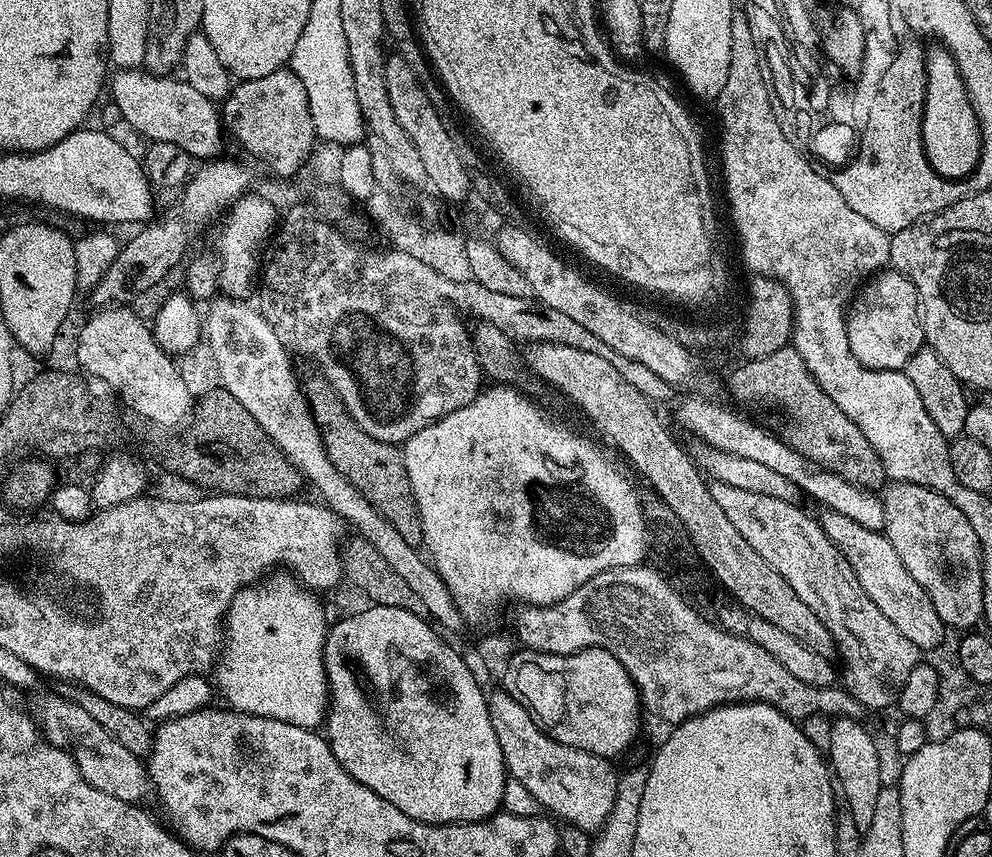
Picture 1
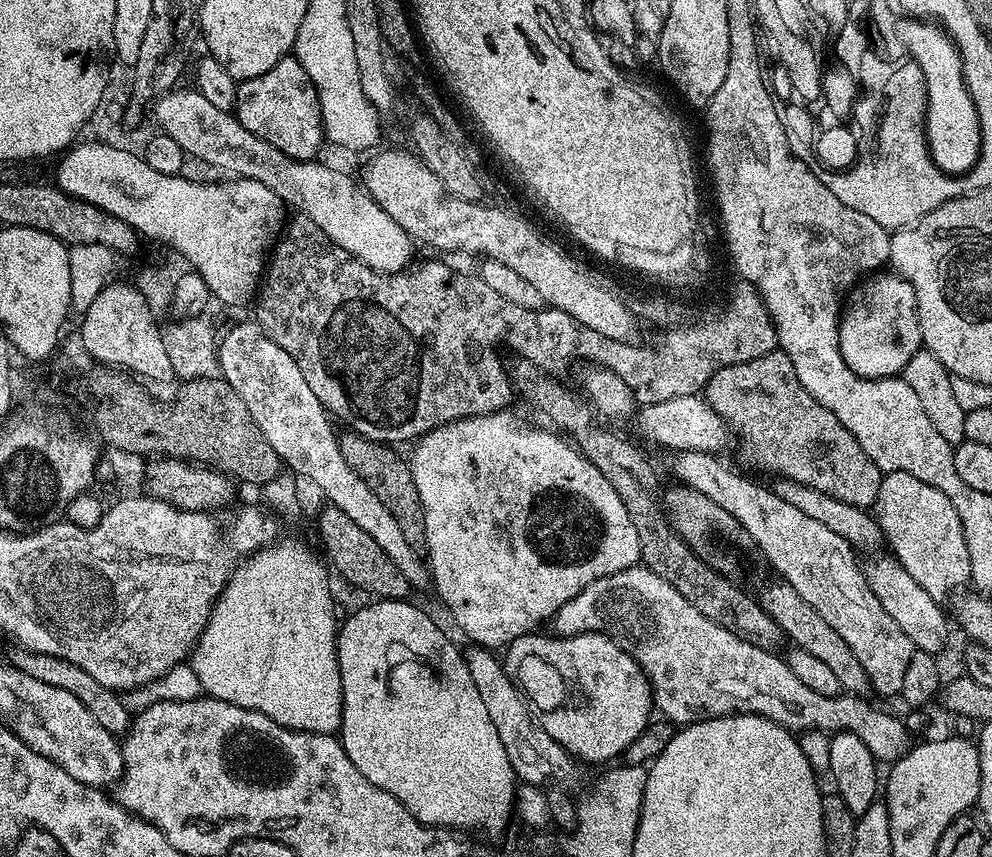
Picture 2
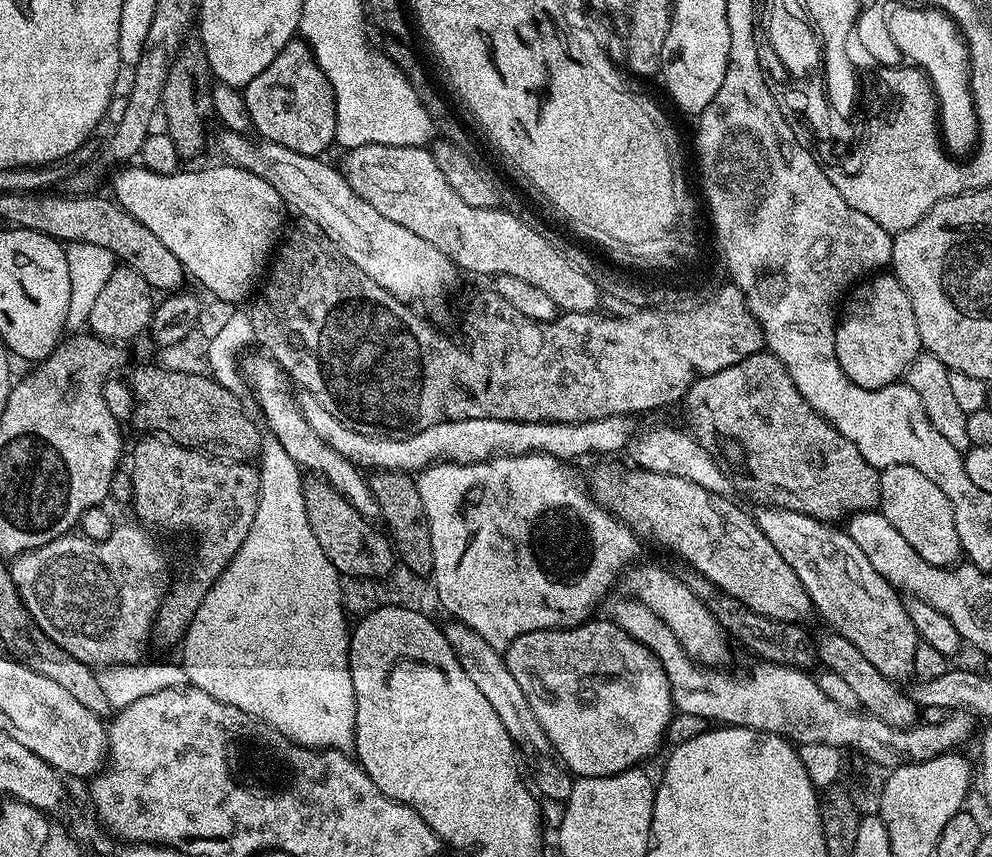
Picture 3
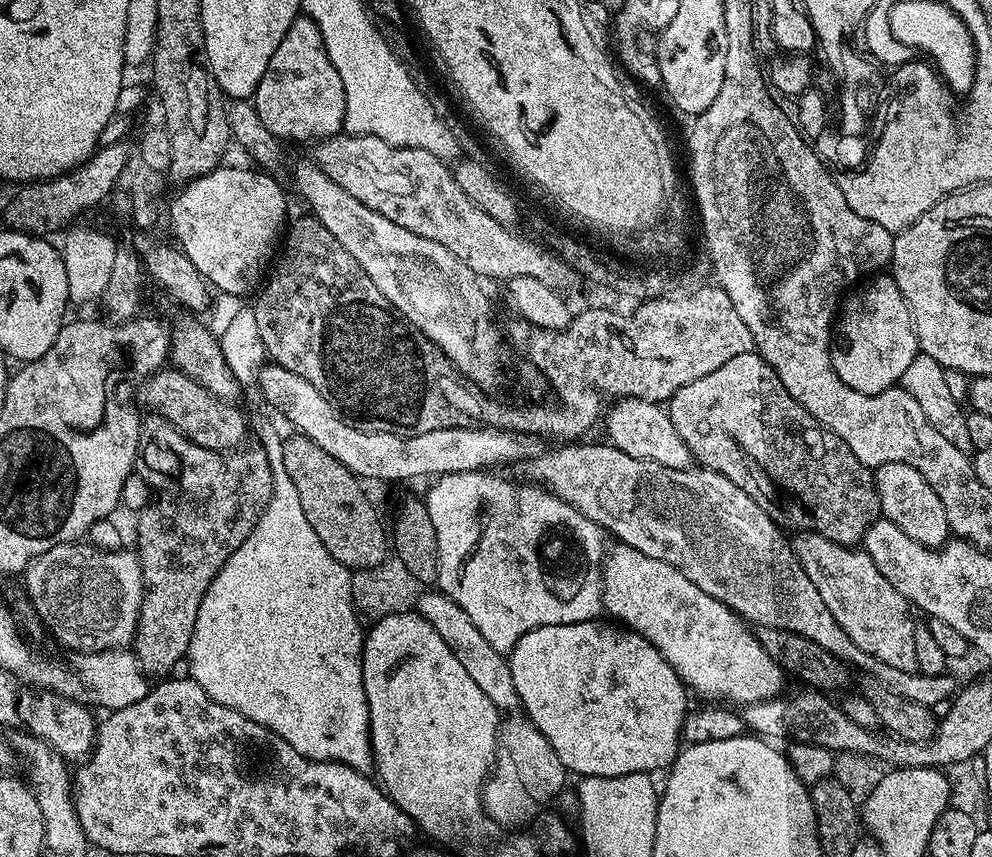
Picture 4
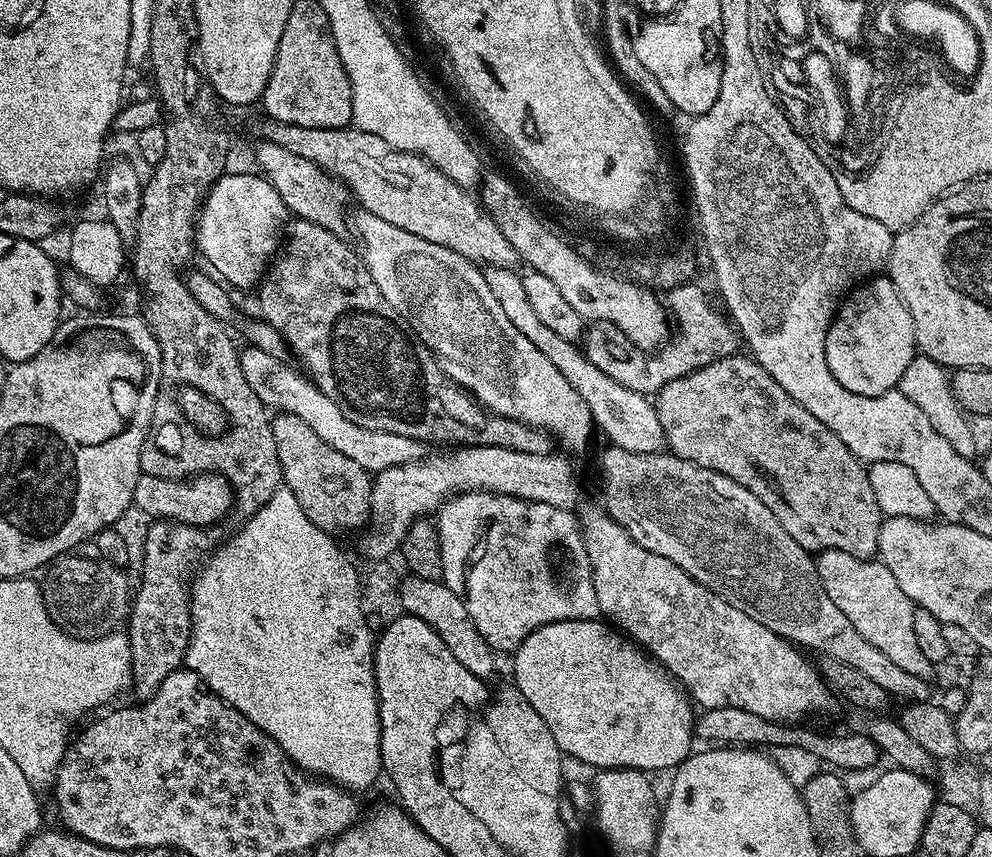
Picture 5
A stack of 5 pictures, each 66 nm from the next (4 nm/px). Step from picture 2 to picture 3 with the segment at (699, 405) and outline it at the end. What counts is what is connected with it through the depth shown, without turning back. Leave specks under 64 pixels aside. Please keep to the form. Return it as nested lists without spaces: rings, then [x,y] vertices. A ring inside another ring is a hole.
[[[306,391],[299,393],[298,403],[310,430],[314,430],[314,434],[318,434],[318,438],[322,438],[322,442],[326,442],[330,450],[334,450],[361,469],[382,472],[419,474],[440,461],[475,462],[487,460],[497,454],[526,452],[544,452],[547,456],[556,457],[557,460],[572,462],[575,456],[588,456],[591,452],[620,452],[623,448],[625,451],[633,435],[631,419],[628,416],[607,416],[581,424],[470,418],[447,420],[438,426],[430,426],[421,432],[415,432],[412,436],[367,436],[338,422],[338,418],[334,418],[334,414],[330,414],[330,410],[326,410],[326,406],[318,402],[318,398],[314,398]]]

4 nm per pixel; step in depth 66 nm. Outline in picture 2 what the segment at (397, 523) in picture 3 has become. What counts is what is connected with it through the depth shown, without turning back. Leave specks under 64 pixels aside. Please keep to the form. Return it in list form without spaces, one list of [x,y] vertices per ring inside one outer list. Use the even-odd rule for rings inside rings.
[[[348,430],[339,437],[342,458],[374,490],[374,494],[382,501],[382,506],[390,510],[390,515],[398,521],[398,527],[402,529],[402,538],[410,544],[413,551],[423,553],[426,548],[426,518],[422,510],[422,498],[418,498],[418,486],[414,486],[412,469],[409,461],[399,456],[395,447],[380,443],[379,440],[368,440],[359,436],[354,431]]]

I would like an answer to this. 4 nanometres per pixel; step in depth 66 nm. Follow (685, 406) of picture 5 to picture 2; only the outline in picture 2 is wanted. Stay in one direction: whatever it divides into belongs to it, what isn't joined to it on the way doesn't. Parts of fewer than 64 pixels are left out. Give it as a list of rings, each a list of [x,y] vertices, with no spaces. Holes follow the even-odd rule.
[[[777,350],[762,358],[754,358],[754,362],[718,370],[718,374],[710,378],[702,395],[729,426],[738,430],[739,439],[741,436],[745,440],[744,448],[749,458],[758,467],[773,472],[773,477],[793,480],[856,508],[868,510],[875,505],[884,473],[870,458],[870,454],[858,446],[858,438],[854,438],[854,434],[850,434],[850,430],[846,430],[846,426],[842,426],[842,422],[838,422],[838,418],[834,418],[834,414],[822,406],[822,402],[810,398],[806,386],[802,386],[798,380],[794,362],[790,362],[785,352]]]

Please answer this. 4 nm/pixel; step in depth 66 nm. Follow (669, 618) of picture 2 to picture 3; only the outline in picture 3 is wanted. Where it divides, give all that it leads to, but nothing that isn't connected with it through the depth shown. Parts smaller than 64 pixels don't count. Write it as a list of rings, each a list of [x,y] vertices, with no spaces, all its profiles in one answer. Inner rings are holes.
[[[609,595],[602,604],[603,615],[658,658],[666,672],[672,707],[677,713],[697,715],[720,726],[769,732],[796,746],[822,743],[841,750],[857,748],[868,759],[869,765],[887,770],[926,762],[943,752],[959,749],[959,744],[966,743],[972,736],[974,717],[970,712],[959,710],[953,711],[949,720],[940,720],[937,724],[920,722],[915,728],[891,728],[863,710],[846,710],[838,706],[838,702],[822,694],[815,675],[790,668],[787,664],[756,662],[749,672],[724,672],[728,670],[701,666],[689,658],[678,638],[674,638],[674,630],[670,630],[654,610],[631,595],[623,595]]]

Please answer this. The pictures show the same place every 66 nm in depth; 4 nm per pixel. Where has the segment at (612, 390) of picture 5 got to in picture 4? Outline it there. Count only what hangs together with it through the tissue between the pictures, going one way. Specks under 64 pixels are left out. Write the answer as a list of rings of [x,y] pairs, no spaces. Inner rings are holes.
[[[625,396],[617,399],[616,404],[607,409],[608,436],[607,439],[622,454],[630,454],[630,458],[642,458],[650,462],[658,462],[658,466],[671,468],[691,468],[694,461],[686,442],[674,430],[674,422],[670,422],[667,407],[655,404],[649,400],[639,400]]]

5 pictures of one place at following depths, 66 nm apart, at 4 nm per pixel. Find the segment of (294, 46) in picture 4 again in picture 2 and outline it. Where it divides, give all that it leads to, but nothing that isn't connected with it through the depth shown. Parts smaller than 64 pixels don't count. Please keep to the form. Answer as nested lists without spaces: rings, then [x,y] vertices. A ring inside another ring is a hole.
[[[295,55],[284,56],[266,74],[242,80],[236,86],[236,120],[258,138],[262,138],[292,160],[316,160],[325,147],[324,123],[318,94],[310,74],[302,70]]]

